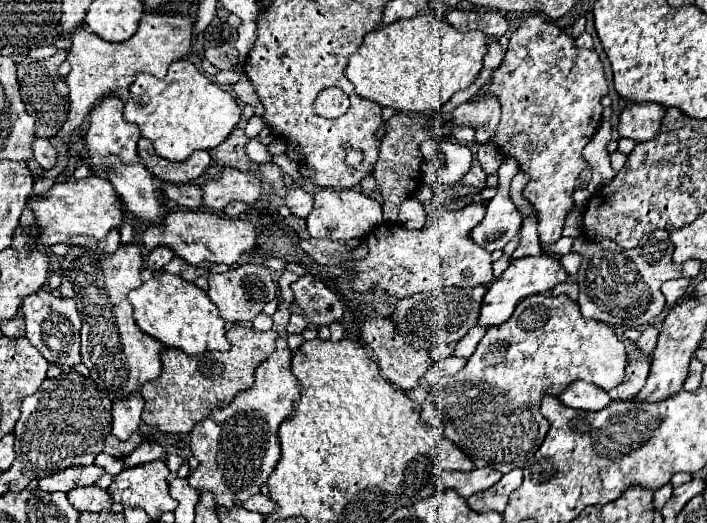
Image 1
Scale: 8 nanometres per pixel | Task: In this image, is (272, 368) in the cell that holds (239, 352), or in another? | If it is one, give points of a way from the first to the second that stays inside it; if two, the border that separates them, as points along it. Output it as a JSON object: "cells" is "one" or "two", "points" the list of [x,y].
{"cells":"two","points":[[200,422],[207,418],[212,410],[230,404],[236,397],[236,394],[252,388],[256,368],[275,352],[278,333],[272,329]]}

